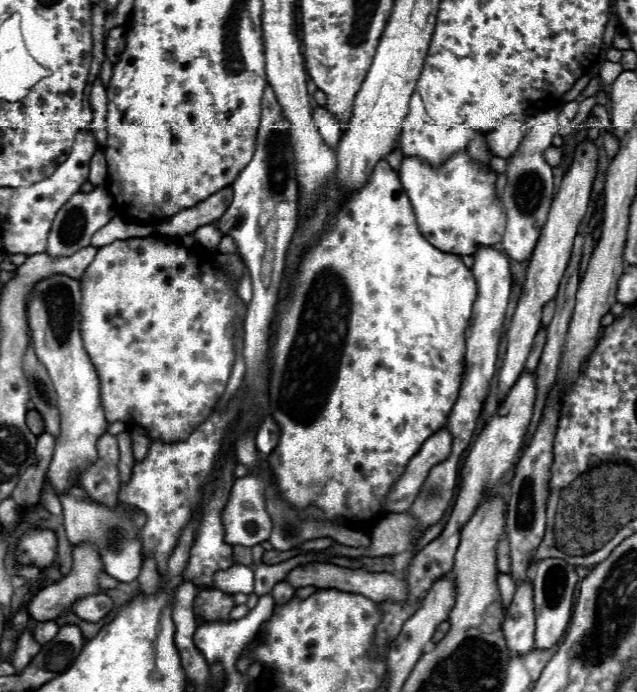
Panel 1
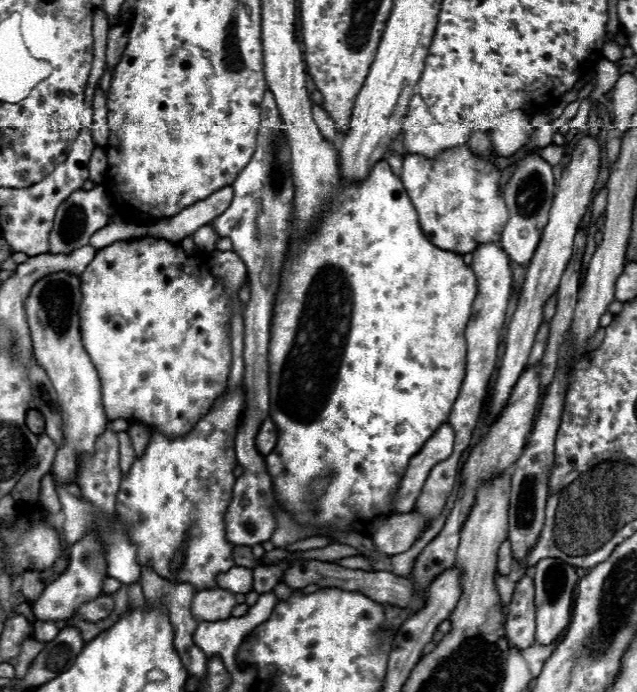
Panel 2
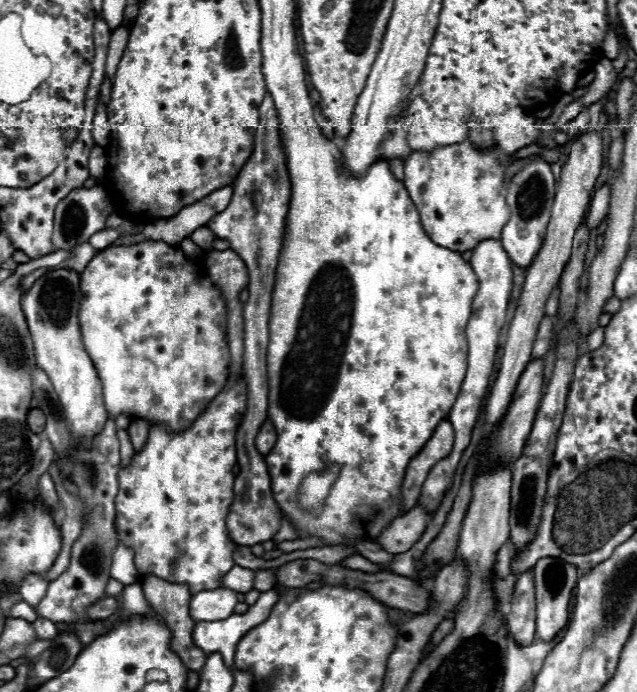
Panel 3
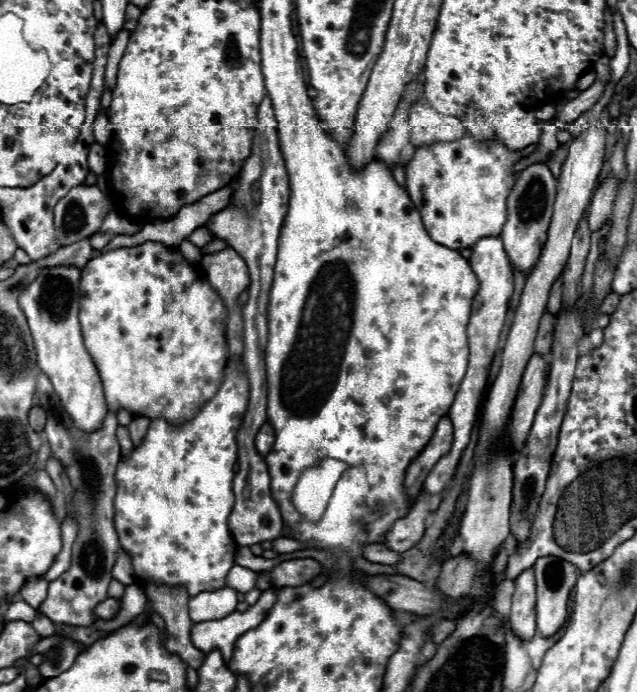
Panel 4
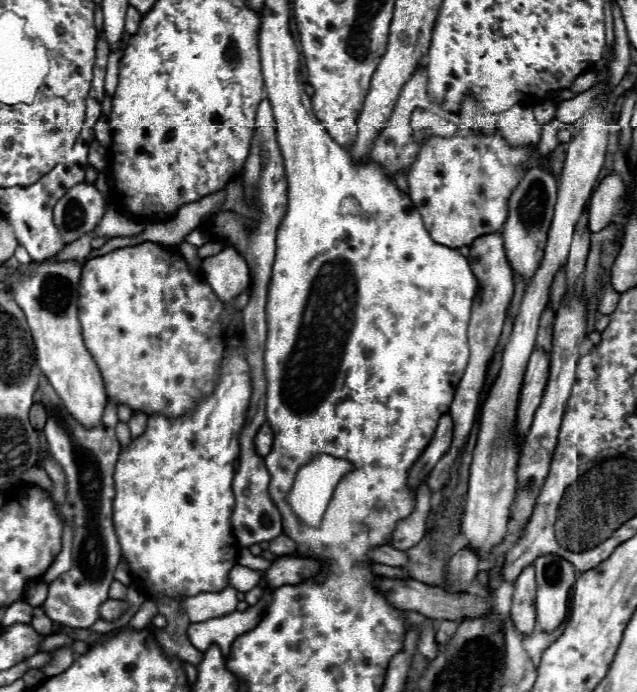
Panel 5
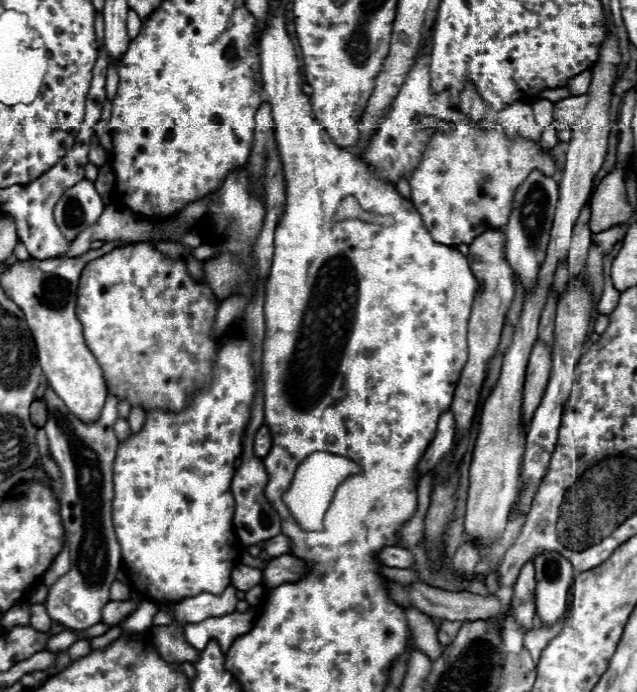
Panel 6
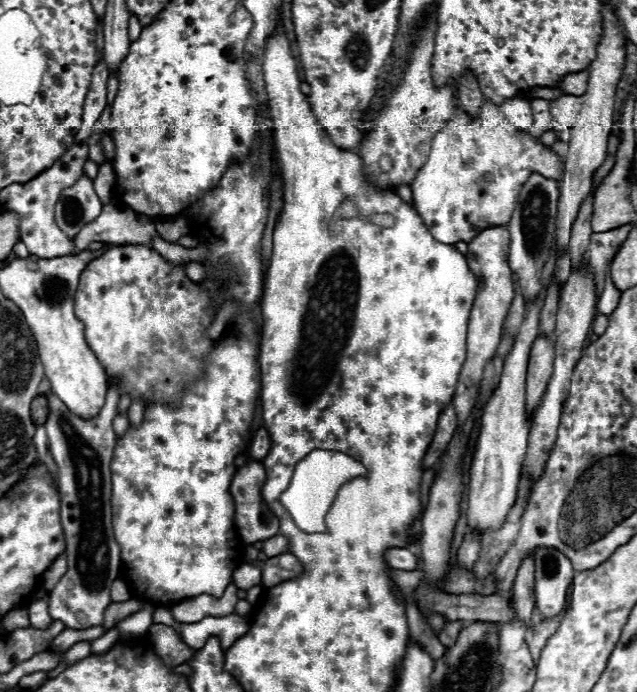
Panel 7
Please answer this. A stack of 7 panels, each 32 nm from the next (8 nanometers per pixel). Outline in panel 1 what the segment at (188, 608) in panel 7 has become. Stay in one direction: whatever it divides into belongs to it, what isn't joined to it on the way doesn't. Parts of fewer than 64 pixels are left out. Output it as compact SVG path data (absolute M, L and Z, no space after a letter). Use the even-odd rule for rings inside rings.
M202 590L194 600L194 612L198 618L204 620L218 620L226 618L234 608L234 600L230 594L222 590Z

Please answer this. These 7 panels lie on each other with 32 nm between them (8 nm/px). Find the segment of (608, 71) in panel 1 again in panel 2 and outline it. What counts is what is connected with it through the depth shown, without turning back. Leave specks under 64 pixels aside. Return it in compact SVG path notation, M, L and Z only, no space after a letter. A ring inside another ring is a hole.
M606 58L600 60L598 68L596 68L596 90L588 98L598 100L600 96L604 96L610 90L610 86L614 86L618 76L620 76L620 66L618 64L614 64L614 62L606 60Z

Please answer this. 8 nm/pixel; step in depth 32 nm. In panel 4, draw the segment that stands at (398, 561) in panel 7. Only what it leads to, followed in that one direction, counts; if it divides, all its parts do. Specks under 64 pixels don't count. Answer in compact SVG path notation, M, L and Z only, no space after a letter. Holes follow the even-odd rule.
M368 544L364 548L364 558L370 562L376 562L376 564L390 564L392 566L400 560L400 554L388 550L384 544Z

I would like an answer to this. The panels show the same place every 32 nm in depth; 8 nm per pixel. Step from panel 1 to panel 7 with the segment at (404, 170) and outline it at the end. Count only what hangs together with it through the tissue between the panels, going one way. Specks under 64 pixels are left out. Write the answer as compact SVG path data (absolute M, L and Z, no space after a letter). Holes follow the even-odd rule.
M484 102L482 114L478 120L472 120L462 110L458 112L460 118L446 124L442 132L438 132L432 138L430 154L424 166L418 170L412 186L412 198L414 208L420 214L422 222L430 230L430 234L442 242L442 244L456 244L456 242L470 242L474 236L478 236L482 230L490 226L504 226L510 222L510 214L514 212L518 192L526 178L532 172L538 172L546 178L560 180L562 176L562 164L560 158L546 146L542 146L536 138L512 128L508 122L504 122L500 110L492 102Z

